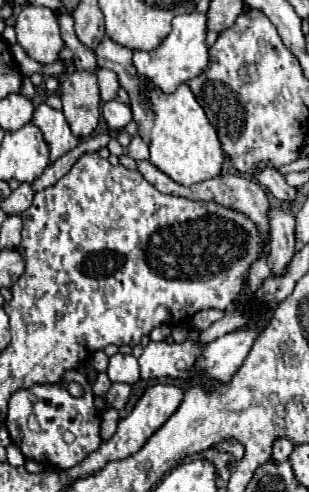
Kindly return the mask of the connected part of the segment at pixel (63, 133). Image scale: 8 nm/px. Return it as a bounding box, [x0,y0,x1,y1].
[32,103,78,161]

